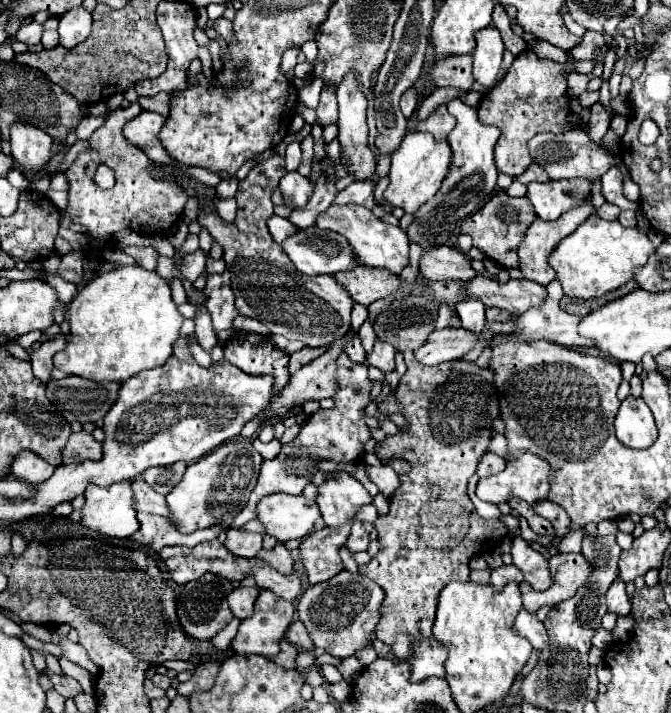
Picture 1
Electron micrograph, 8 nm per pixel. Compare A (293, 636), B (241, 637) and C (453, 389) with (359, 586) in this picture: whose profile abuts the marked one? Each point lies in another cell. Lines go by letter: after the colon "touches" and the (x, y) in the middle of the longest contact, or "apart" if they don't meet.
A: touches (306, 631)
B: touches (294, 611)
C: touches (381, 603)

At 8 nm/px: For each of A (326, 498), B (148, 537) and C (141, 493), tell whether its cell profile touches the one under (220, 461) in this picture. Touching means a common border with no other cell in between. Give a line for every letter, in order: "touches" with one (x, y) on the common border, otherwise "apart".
A: apart
B: touches (190, 532)
C: touches (167, 506)

